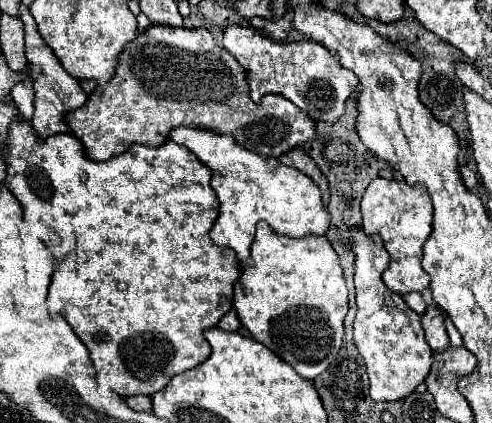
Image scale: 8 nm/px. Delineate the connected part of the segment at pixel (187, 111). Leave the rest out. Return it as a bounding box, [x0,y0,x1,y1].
[66,26,316,162]

